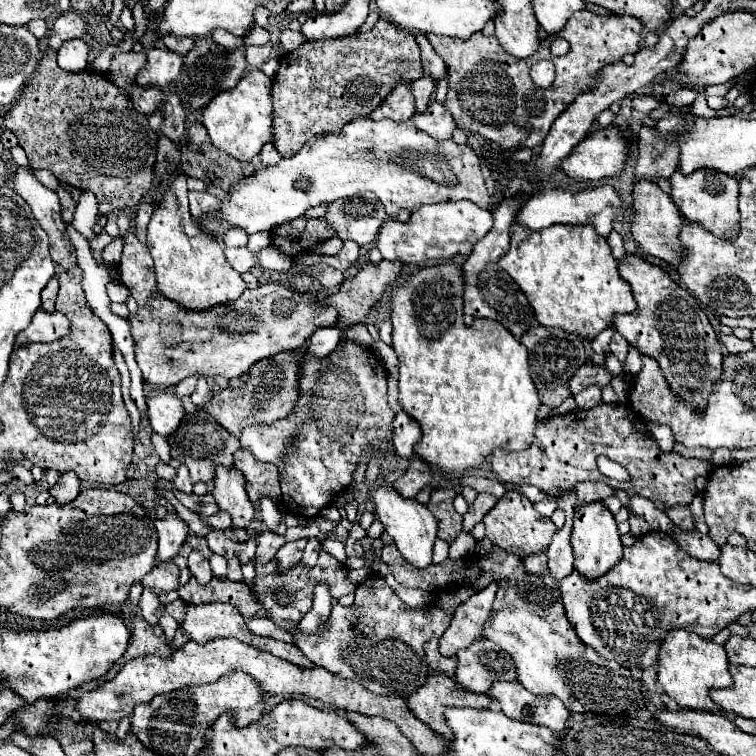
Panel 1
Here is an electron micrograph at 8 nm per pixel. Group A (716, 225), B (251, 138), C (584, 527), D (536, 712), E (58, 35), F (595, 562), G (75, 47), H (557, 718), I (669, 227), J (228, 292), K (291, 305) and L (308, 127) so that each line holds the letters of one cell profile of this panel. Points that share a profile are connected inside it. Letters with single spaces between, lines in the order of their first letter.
A
B
C F
D H
E
G
I
J
K
L

